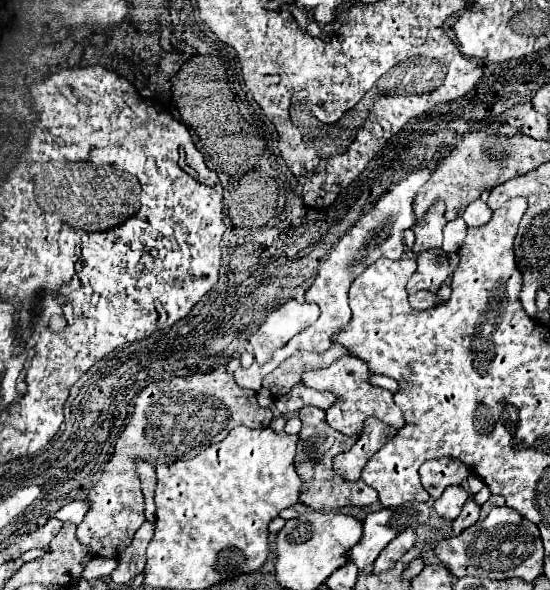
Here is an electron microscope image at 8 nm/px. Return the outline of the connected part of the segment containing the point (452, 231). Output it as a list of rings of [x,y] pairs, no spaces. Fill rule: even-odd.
[[[455,218],[451,222],[445,224],[445,240],[443,240],[443,250],[445,252],[457,252],[465,240],[465,232],[467,232],[467,224],[463,222],[463,218]]]

